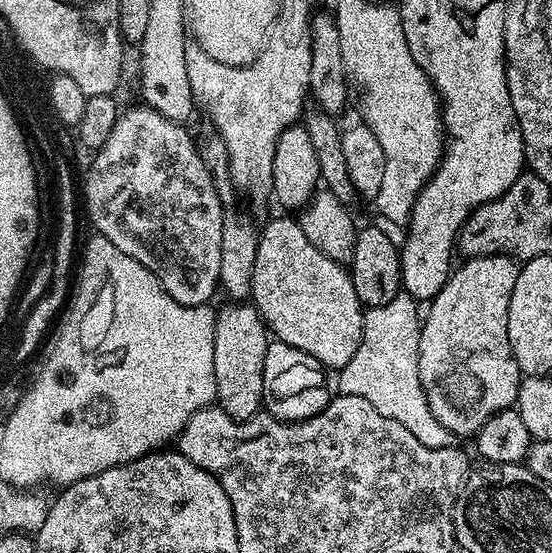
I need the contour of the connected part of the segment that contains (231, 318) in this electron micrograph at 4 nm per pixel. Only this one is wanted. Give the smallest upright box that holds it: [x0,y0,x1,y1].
[215,300,271,422]

